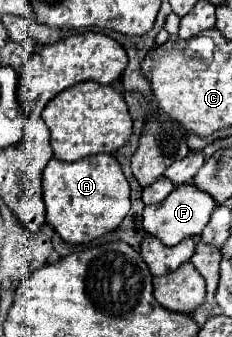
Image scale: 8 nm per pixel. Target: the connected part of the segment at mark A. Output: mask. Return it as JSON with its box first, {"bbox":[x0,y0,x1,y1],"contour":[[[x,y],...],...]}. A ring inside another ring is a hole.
{"bbox":[42,155,130,243],"contour":[[[88,155],[78,161],[50,159],[42,173],[46,221],[68,243],[88,243],[116,229],[130,211],[130,185],[114,155]]]}

